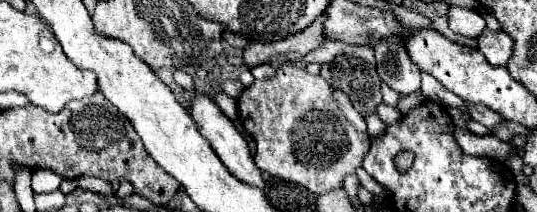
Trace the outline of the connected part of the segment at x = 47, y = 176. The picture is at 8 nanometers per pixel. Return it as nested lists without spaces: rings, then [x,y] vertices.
[[[35,170],[33,178],[31,178],[31,188],[35,194],[41,192],[53,192],[59,188],[61,184],[61,176],[57,176],[55,172],[47,172],[47,170]]]

